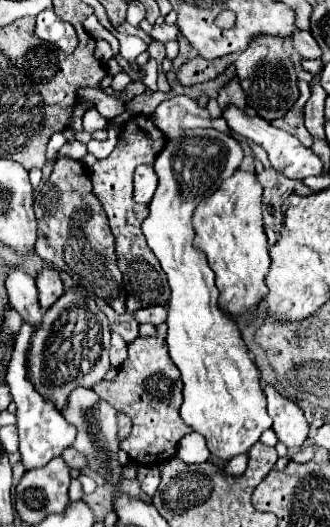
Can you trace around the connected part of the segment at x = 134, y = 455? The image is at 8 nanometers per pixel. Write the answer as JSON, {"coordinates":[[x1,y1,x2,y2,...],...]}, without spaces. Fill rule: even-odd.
{"coordinates":[[159,326,157,330,159,334,155,338,137,338,129,344,129,358,121,364,111,382,101,380,93,386,93,392,97,392,99,398,107,400,133,420,133,430,121,442,121,450,125,450,129,458,141,466,159,466,161,462,173,458,179,440,191,434,191,428,179,416,183,382,167,352,165,328]]}

